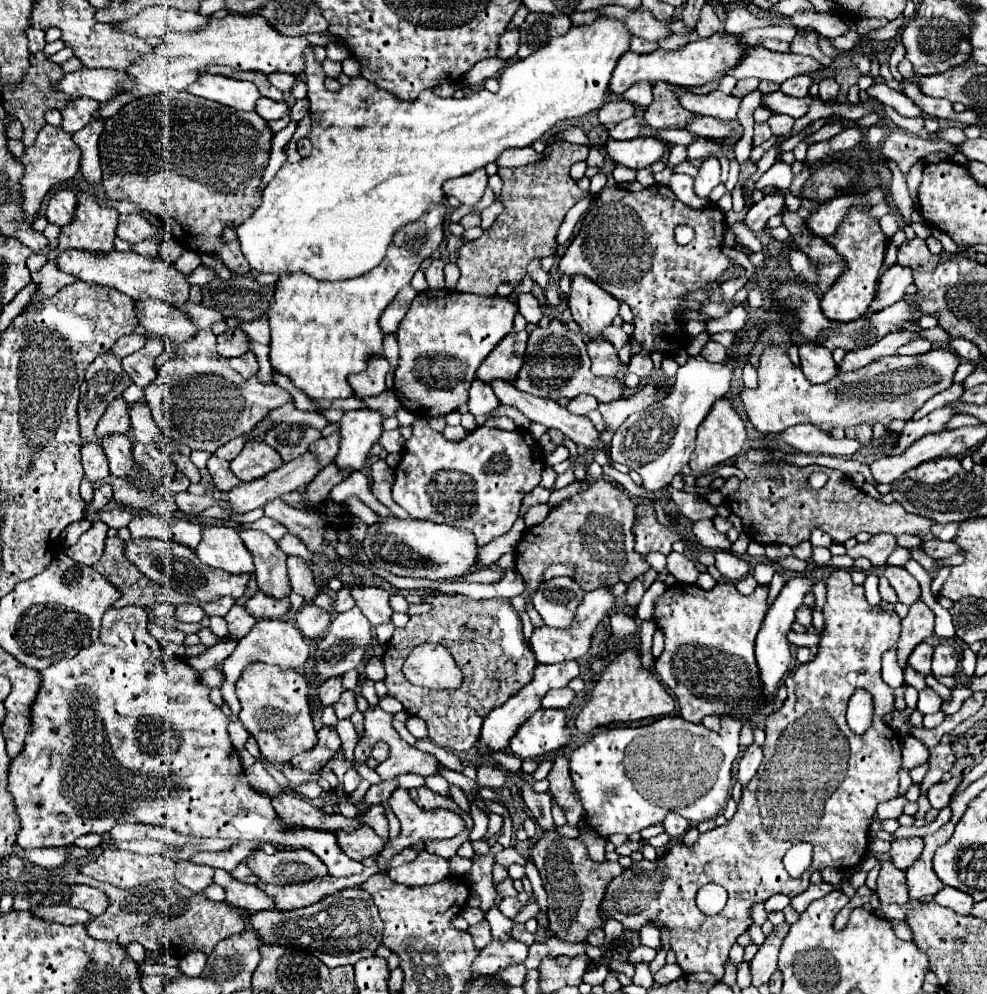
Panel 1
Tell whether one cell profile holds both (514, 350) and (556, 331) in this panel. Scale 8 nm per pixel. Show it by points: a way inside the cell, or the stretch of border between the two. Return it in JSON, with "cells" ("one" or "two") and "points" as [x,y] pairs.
{"cells":"two","points":[[510,381],[514,379],[516,375],[518,375],[520,369],[522,369],[523,367],[523,358],[525,357],[528,335]]}

